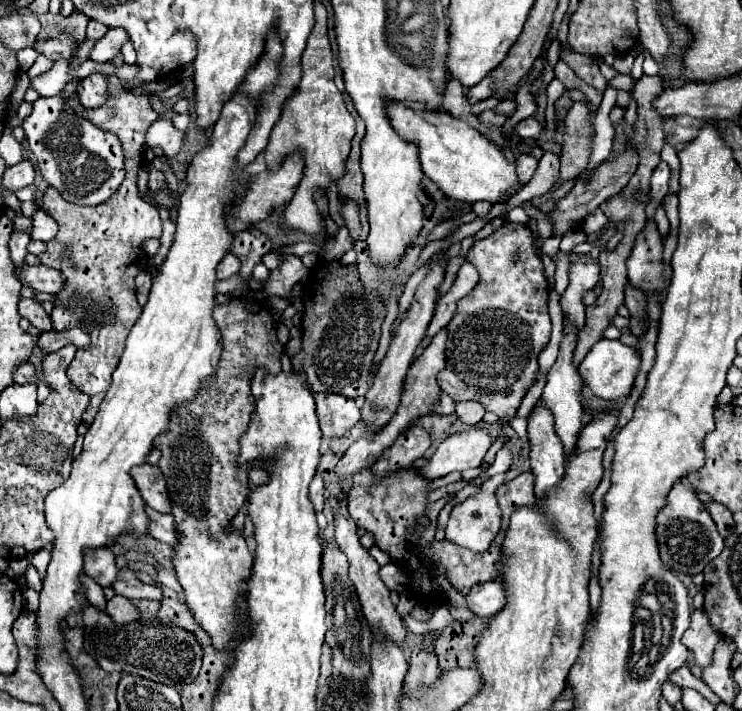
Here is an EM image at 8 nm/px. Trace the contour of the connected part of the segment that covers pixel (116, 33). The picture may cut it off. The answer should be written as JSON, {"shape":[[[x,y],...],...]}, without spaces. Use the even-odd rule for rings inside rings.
{"shape":[[[109,28],[107,34],[91,50],[91,60],[95,60],[95,62],[111,60],[115,54],[119,54],[119,50],[127,42],[127,38],[129,38],[129,34],[125,32],[125,28]]]}

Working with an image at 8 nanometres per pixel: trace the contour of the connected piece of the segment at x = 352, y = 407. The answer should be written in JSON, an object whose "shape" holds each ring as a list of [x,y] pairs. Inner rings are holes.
{"shape":[[[315,394],[317,416],[321,424],[321,432],[325,438],[335,438],[347,434],[359,422],[359,408],[355,400],[349,400],[341,394]]]}

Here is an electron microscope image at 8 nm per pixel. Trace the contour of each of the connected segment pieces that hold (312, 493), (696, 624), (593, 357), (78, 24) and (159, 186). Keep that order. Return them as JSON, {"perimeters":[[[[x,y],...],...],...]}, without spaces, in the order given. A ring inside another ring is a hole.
{"perimeters":[[[[317,474],[309,486],[309,500],[315,504],[315,510],[323,510],[323,478],[321,474]]],[[[693,610],[691,614],[691,626],[683,634],[683,644],[693,650],[695,664],[697,666],[709,666],[713,660],[713,652],[721,636],[713,632],[709,626],[709,618],[703,610]]],[[[599,340],[583,358],[579,366],[579,374],[595,396],[623,404],[633,390],[633,382],[635,376],[639,374],[639,368],[641,368],[641,354],[637,348],[627,346],[619,340]]],[[[73,10],[73,14],[67,16],[67,18],[63,18],[61,22],[57,22],[57,26],[59,26],[61,30],[71,32],[71,34],[75,36],[75,46],[77,46],[77,44],[85,38],[87,22],[89,22],[89,18],[85,18],[83,12],[75,12],[75,10]]],[[[151,170],[149,172],[149,190],[155,194],[155,192],[161,192],[163,188],[165,188],[165,176],[163,176],[163,172]]]]}

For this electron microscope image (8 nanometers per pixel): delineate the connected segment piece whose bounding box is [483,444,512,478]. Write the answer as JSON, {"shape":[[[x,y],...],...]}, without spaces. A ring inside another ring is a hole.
{"shape":[[[505,444],[505,446],[497,452],[497,456],[495,456],[495,461],[491,465],[491,468],[489,468],[487,472],[484,472],[483,475],[491,478],[494,475],[501,474],[501,472],[507,472],[507,470],[511,468],[511,463],[511,448]]]}

